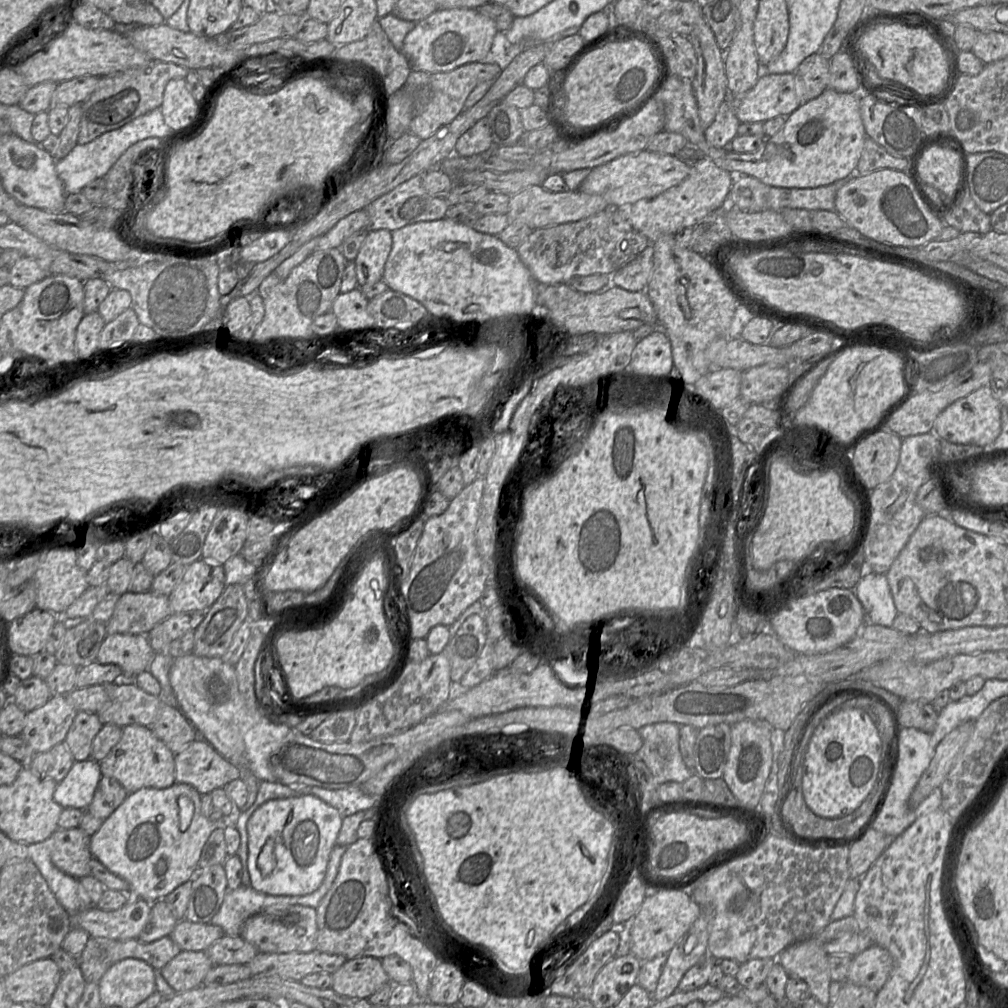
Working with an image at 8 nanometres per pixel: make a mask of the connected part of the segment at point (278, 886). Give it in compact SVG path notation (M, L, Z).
M313 795L262 804L247 823L250 886L273 896L304 896L316 891L326 875L342 819L335 808Z

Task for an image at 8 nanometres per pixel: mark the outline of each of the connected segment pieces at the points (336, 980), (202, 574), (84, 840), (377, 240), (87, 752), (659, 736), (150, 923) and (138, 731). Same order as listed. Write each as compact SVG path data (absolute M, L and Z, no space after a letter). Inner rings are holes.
M358 957L347 960L332 974L331 989L341 996L368 999L389 982L381 959Z
M202 558L194 561L169 595L171 614L207 610L225 587L223 564Z
M79 827L57 829L52 837L52 863L60 871L77 879L90 875L90 837Z
M369 231L354 260L358 287L382 280L391 249L392 231Z
M78 711L64 740L75 761L91 758L92 742L102 726L97 713Z
M659 722L638 729L642 747L636 755L645 763L658 785L668 781L682 784L691 777L679 750L680 726Z
M164 900L151 904L149 919L137 939L143 943L151 943L169 936L179 921Z
M150 726L123 727L120 741L99 763L102 776L116 779L128 793L146 787L164 789L176 783L175 754L156 736Z

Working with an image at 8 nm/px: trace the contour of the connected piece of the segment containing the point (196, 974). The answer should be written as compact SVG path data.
M181 950L160 973L176 993L181 993L202 985L213 966L207 951Z

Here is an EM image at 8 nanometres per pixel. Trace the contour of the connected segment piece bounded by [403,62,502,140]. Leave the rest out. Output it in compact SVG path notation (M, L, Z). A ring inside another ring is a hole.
M472 62L449 72L411 70L403 89L413 98L413 118L409 132L421 140L429 138L440 127L453 121L463 110L471 91L481 82L496 80L502 68L497 63Z

